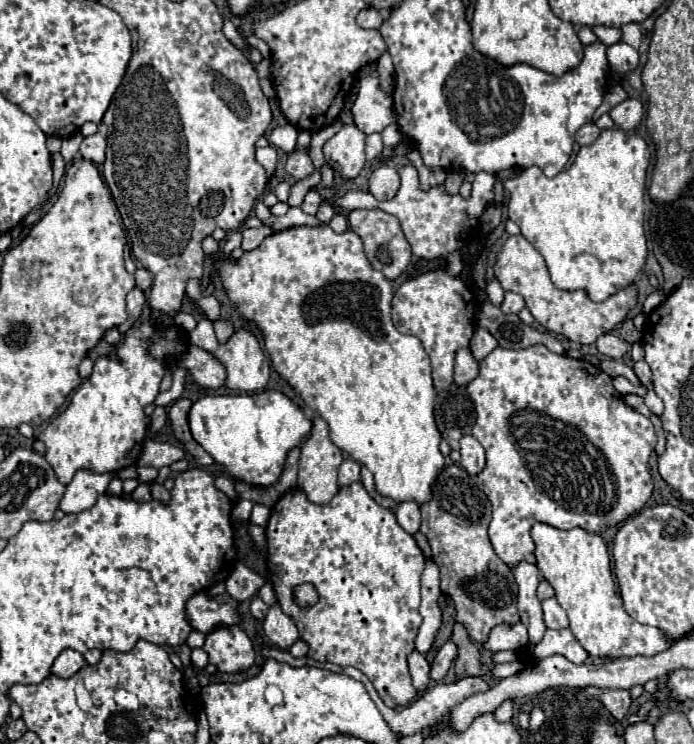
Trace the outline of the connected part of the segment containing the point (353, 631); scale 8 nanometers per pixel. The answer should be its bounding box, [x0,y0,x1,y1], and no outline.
[265,483,425,707]

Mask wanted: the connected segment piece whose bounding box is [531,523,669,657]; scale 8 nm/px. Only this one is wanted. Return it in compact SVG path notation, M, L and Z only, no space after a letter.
M535 523L531 529L535 541L537 569L555 589L559 605L569 615L569 627L575 639L591 657L637 657L657 655L669 647L669 639L655 627L633 621L617 595L609 551L601 535L589 533L581 527L561 531L547 523Z

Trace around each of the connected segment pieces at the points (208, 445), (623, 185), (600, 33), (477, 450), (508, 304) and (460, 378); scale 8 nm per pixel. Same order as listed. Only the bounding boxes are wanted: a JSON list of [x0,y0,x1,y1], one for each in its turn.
[[189,391,311,489],[501,127,649,301],[593,25,621,45],[461,435,485,475],[499,291,525,313],[455,349,479,385]]

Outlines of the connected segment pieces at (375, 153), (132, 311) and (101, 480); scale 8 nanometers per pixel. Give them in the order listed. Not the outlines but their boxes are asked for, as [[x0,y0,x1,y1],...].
[[367,133,383,161],[123,287,145,329],[59,469,113,513]]

